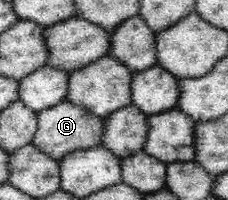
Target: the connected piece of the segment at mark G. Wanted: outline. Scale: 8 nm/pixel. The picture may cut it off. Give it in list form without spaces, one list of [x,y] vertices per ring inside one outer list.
[[[66,100],[36,111],[37,130],[32,145],[51,158],[59,160],[72,150],[86,149],[90,146],[102,146],[103,117],[93,116],[86,108],[75,106]]]

